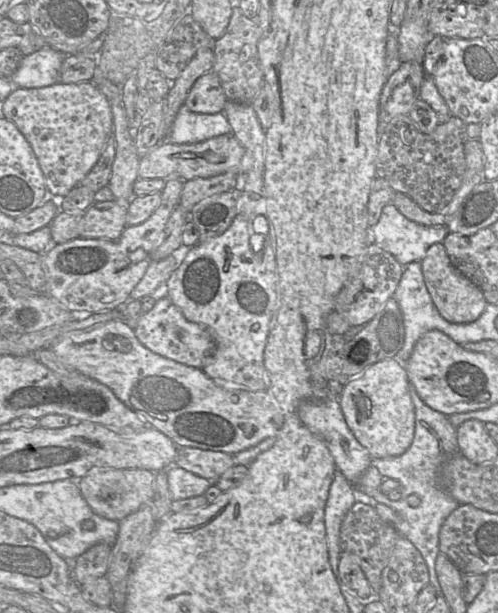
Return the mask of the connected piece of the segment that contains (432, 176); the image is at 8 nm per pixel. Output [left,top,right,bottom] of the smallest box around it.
[376,115,469,212]

